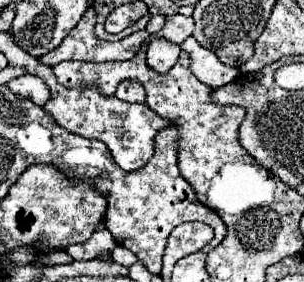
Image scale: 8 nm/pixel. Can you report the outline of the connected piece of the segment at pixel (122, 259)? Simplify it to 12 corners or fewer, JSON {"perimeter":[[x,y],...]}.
{"perimeter":[[117,246],[111,252],[113,262],[121,266],[131,266],[137,262],[137,256]]}

